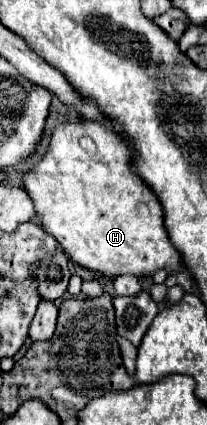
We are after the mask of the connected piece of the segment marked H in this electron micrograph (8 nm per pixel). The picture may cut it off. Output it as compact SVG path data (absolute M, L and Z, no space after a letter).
M95 120L61 122L51 134L49 148L41 162L23 174L23 186L35 204L43 230L59 242L75 264L103 276L151 276L151 272L159 268L165 268L169 274L183 270L179 252L165 232L163 208L157 196L131 170L129 148L111 128L95 124Z

